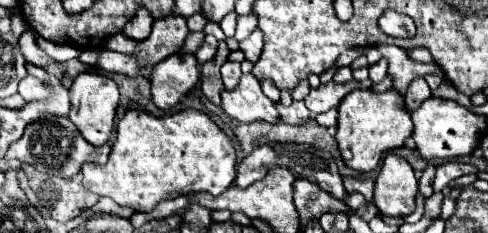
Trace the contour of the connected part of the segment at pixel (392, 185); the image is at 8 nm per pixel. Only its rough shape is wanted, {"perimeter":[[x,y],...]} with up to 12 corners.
{"perimeter":[[389,153],[373,203],[385,217],[415,211],[411,165]]}

